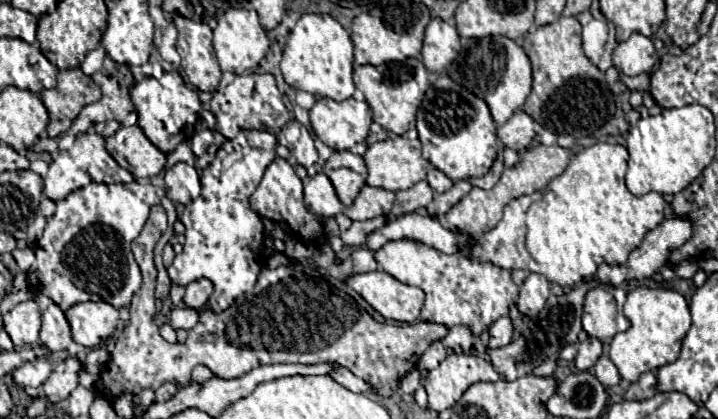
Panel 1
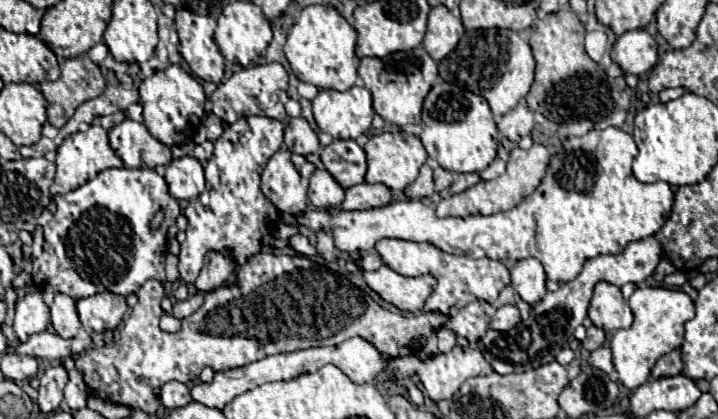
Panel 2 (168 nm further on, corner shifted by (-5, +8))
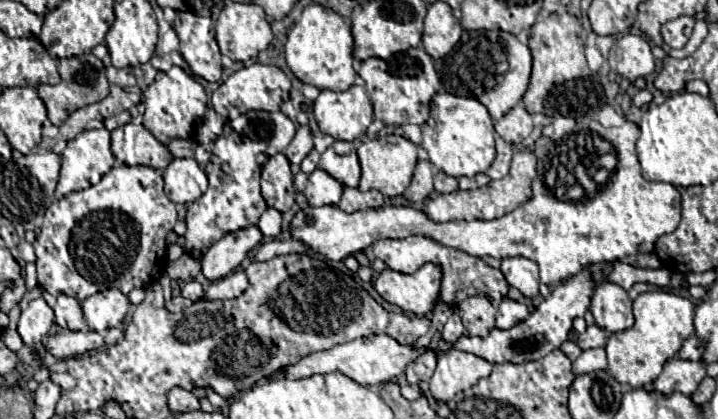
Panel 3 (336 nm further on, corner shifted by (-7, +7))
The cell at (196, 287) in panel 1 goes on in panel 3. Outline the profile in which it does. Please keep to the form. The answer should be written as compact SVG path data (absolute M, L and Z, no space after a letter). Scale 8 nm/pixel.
M249 226L223 236L203 256L201 260L203 276L211 282L229 276L247 258L249 250L253 250L261 242L261 238L263 234L257 226Z

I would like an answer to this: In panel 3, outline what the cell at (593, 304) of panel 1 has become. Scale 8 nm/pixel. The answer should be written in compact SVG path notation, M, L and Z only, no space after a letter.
M601 282L593 290L591 298L591 314L595 316L595 324L609 332L631 328L635 322L632 303L629 294L621 286Z

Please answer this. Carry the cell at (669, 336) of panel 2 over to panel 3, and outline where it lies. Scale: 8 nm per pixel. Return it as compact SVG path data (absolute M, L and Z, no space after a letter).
M663 290L643 292L633 302L635 324L623 332L615 332L607 340L607 360L613 378L631 388L643 388L653 384L661 374L667 360L671 360L681 344L695 332L693 330L693 302Z

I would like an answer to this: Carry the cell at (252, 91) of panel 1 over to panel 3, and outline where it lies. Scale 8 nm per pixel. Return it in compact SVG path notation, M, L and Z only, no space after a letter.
M253 64L249 68L241 68L233 72L211 96L213 108L217 114L221 114L227 120L237 118L239 114L245 114L247 110L265 110L265 112L279 112L281 102L289 100L291 80L285 76L285 72L277 66L263 66Z

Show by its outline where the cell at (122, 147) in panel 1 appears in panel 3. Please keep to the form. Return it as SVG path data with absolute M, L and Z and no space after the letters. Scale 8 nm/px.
M125 124L111 132L111 150L121 164L151 166L165 170L173 160L169 148L161 144L145 126Z

